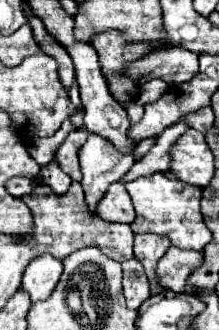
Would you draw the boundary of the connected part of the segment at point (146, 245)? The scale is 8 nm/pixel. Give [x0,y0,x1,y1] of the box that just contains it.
[135,235,171,285]

